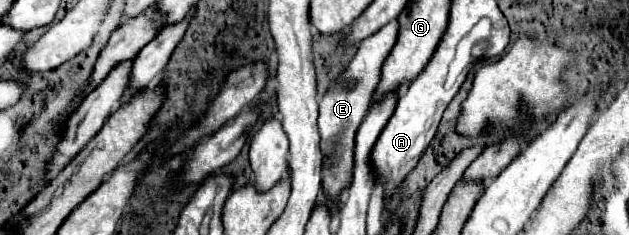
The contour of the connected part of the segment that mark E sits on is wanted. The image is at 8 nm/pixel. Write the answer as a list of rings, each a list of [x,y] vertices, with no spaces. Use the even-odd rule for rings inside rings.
[[[393,19],[391,23],[381,27],[377,33],[363,39],[347,71],[341,75],[343,81],[353,81],[355,85],[351,89],[333,87],[323,95],[319,103],[319,135],[321,135],[321,151],[325,155],[323,157],[323,195],[329,203],[339,203],[351,183],[353,165],[355,165],[355,151],[353,151],[355,131],[359,129],[363,115],[367,115],[367,107],[371,107],[371,95],[379,83],[381,65],[397,41],[397,29],[399,29],[397,19]]]

